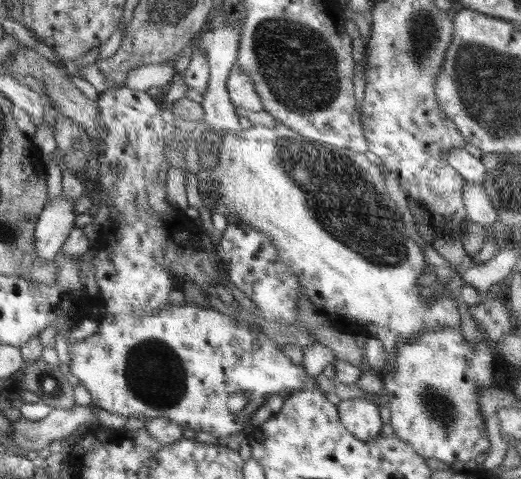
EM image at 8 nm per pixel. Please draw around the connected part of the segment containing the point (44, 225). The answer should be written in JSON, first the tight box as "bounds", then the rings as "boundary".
{"bounds":[34,193,74,261],"boundary":[[[63,193],[46,205],[37,220],[34,251],[42,259],[53,261],[74,228],[74,204]]]}

